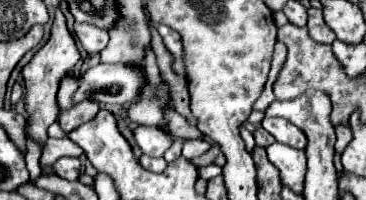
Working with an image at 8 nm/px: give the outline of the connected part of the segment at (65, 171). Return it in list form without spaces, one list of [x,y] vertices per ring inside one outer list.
[[[60,158],[52,168],[60,178],[66,178],[66,180],[78,180],[78,176],[80,176],[80,160],[78,158]]]

